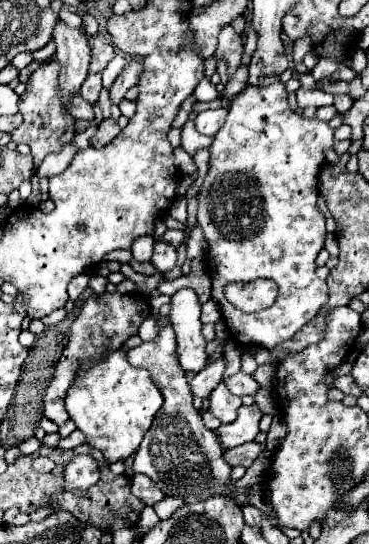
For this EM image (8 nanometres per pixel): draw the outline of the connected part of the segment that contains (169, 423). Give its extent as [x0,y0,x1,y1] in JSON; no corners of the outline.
[129,305,251,507]

